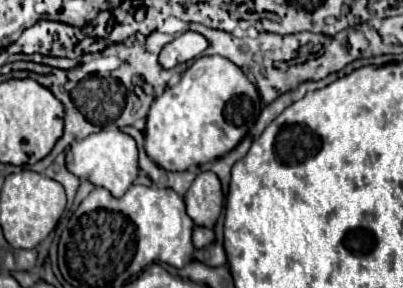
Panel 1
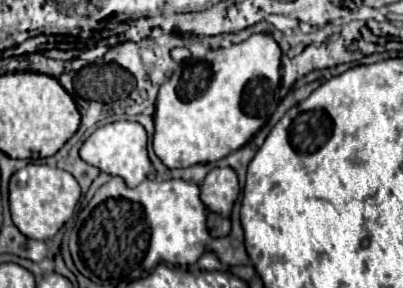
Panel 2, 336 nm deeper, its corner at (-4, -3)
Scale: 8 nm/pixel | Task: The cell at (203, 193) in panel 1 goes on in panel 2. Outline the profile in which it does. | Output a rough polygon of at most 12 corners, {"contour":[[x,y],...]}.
{"contour":[[216,167],[200,197],[210,211],[228,217],[238,199],[236,171]]}

